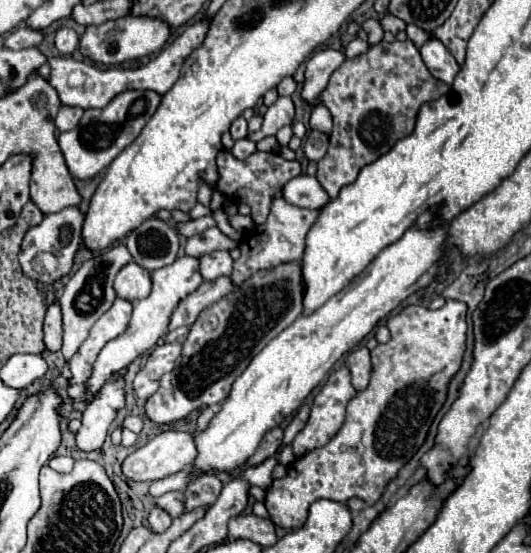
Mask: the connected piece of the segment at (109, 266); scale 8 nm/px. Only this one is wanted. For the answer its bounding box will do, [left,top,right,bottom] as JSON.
[58,244,132,360]

